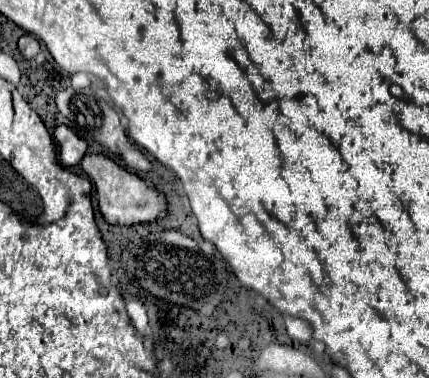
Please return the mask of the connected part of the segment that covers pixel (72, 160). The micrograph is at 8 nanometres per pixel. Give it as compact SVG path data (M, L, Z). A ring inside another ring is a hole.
M57 126L53 134L57 146L59 146L59 160L63 166L75 166L81 162L81 158L87 152L87 142L81 140L71 128Z

